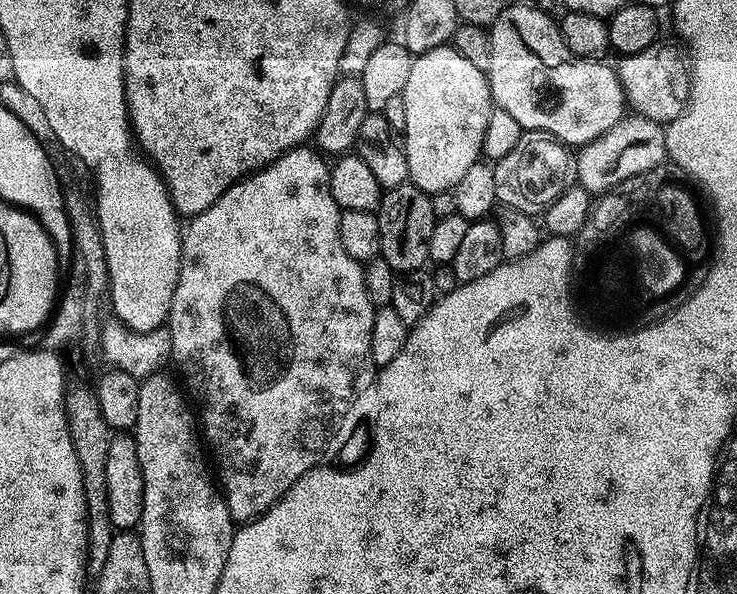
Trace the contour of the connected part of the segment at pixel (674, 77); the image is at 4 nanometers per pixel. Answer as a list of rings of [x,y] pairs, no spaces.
[[[657,42],[638,50],[638,54],[620,56],[615,65],[616,73],[624,87],[627,107],[635,115],[645,116],[654,122],[667,126],[671,120],[684,113],[688,96],[692,92],[692,70],[689,57],[683,47]]]

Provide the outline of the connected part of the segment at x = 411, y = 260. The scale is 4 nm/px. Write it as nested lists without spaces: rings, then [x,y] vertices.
[[[411,182],[389,188],[381,195],[376,217],[380,235],[380,256],[384,261],[397,274],[421,271],[429,263],[430,233],[434,231],[437,221],[431,195]]]

